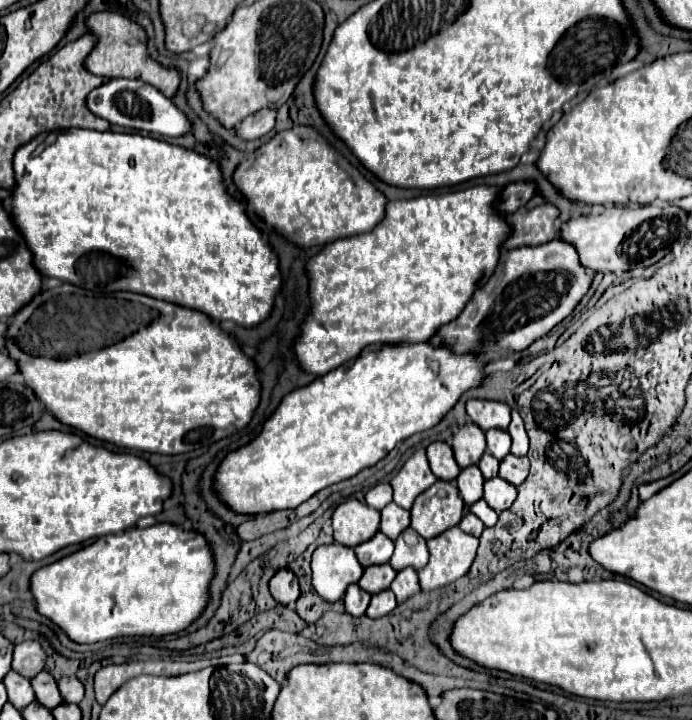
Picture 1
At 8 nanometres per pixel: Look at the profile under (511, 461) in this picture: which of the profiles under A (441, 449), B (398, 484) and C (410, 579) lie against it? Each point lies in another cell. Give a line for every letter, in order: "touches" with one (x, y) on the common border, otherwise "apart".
A: apart
B: apart
C: apart

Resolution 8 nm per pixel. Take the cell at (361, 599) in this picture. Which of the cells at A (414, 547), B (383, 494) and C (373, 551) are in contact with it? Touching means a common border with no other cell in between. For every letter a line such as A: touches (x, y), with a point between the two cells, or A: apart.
A: apart
B: apart
C: apart

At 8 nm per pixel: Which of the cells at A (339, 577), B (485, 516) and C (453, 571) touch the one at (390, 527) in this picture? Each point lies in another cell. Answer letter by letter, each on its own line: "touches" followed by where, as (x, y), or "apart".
A: apart
B: apart
C: apart

